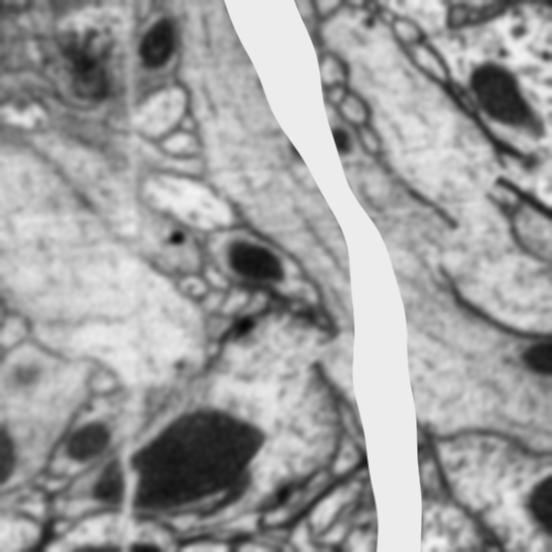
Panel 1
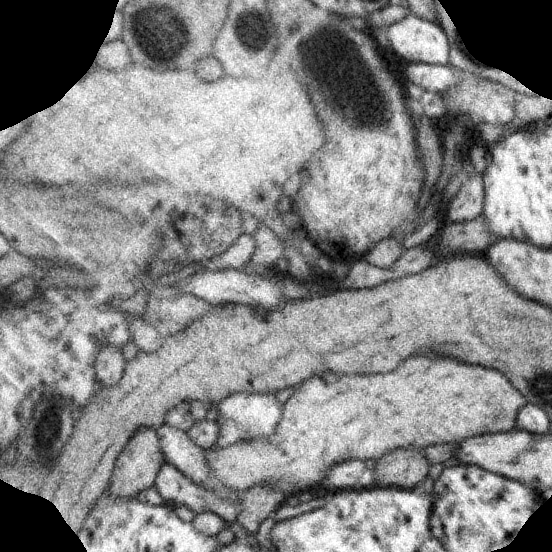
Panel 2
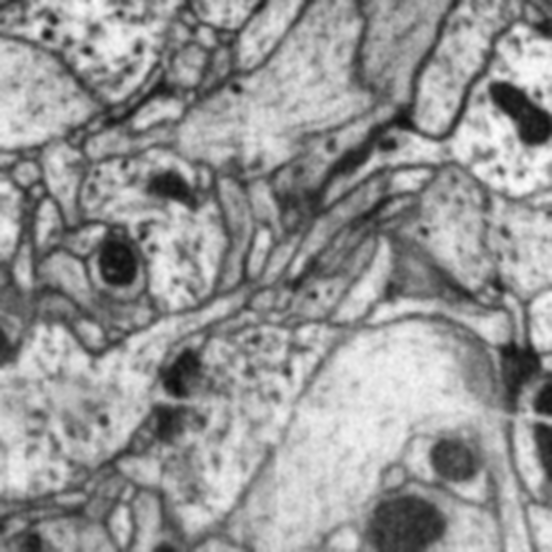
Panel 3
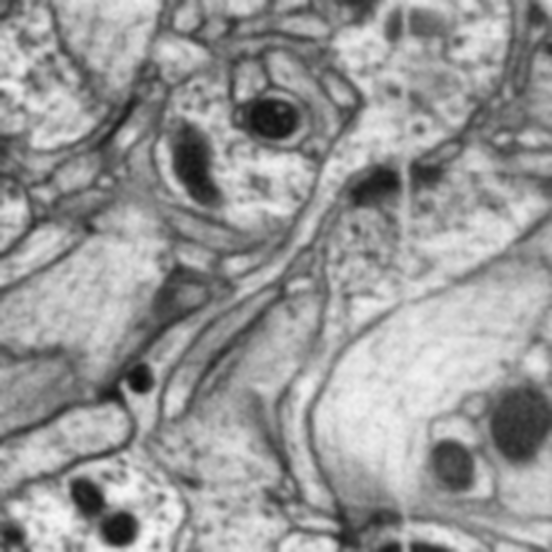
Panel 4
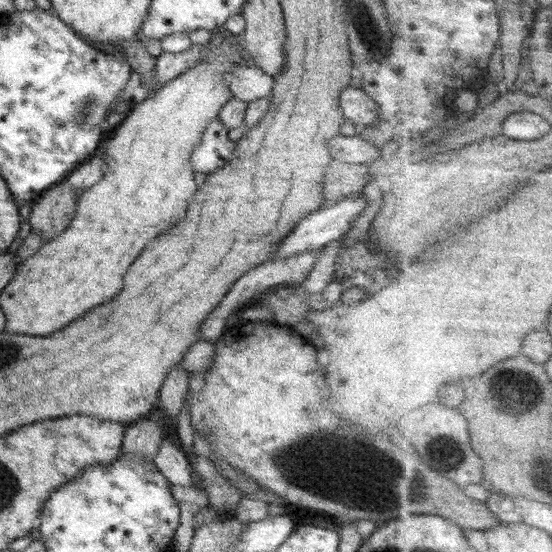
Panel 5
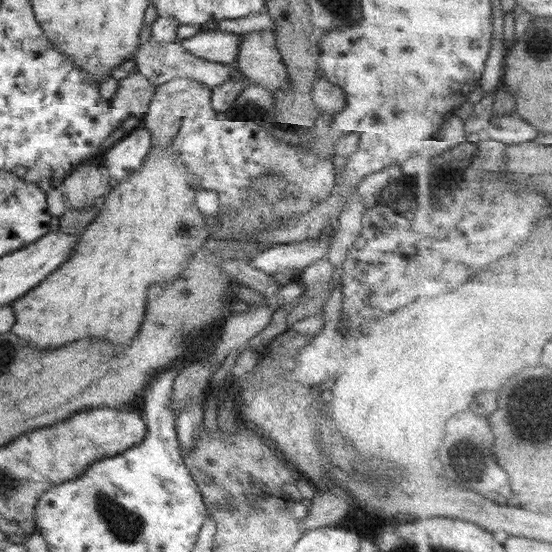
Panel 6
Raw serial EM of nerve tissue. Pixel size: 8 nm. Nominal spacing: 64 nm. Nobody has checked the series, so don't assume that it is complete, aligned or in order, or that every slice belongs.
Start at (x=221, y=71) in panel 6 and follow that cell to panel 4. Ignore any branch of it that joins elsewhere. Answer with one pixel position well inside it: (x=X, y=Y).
(x=178, y=56)

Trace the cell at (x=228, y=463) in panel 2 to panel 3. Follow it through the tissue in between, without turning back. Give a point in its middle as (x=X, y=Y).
(x=244, y=129)

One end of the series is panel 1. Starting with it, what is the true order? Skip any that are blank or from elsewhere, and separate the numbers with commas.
1, 5, 2, 6, 3, 4

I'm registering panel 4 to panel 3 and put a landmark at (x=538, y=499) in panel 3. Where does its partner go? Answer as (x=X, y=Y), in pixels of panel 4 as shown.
(x=486, y=549)

